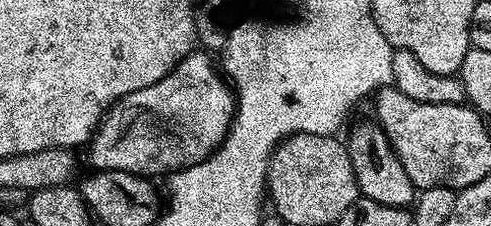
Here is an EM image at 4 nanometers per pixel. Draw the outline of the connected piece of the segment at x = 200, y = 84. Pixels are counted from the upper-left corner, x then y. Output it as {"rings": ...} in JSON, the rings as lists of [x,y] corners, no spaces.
{"rings":[[[193,51],[173,71],[169,71],[165,79],[153,83],[153,87],[141,87],[141,91],[133,91],[122,103],[114,106],[109,119],[104,120],[97,130],[98,140],[108,141],[111,145],[92,144],[86,150],[90,168],[95,171],[108,169],[137,173],[141,177],[155,179],[158,173],[170,175],[176,169],[187,169],[201,163],[215,152],[227,137],[231,121],[235,118],[235,94],[228,78],[216,62],[216,66],[211,62],[211,57],[210,52]]]}

